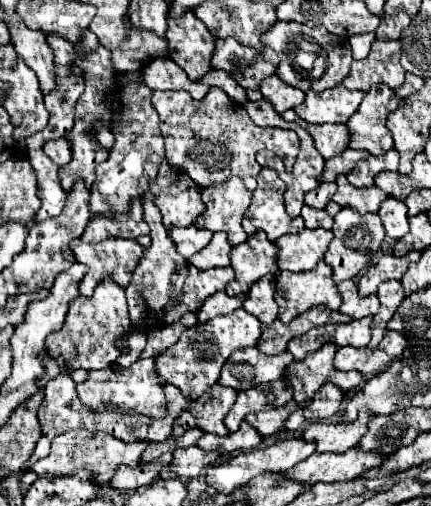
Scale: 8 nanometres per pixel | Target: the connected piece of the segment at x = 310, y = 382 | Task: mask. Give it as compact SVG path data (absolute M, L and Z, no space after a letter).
M323 344L317 352L307 354L305 360L289 364L289 368L285 370L285 376L289 378L289 382L295 388L295 394L293 394L295 402L301 404L301 402L309 400L325 382L333 382L339 388L343 388L345 392L355 390L363 382L361 372L357 372L357 370L343 372L333 366L335 352L337 352L335 344Z

